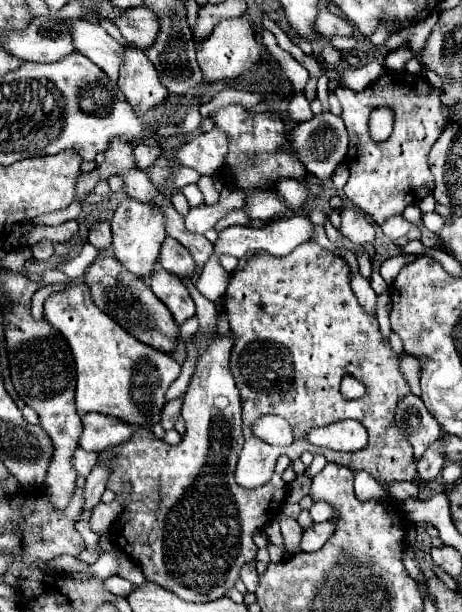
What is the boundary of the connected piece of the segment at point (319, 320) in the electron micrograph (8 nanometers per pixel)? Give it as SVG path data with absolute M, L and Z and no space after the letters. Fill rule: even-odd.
M315 242L299 244L293 252L287 256L273 256L269 252L259 252L241 271L231 275L231 282L225 293L224 312L229 314L231 330L235 332L235 346L231 352L231 372L237 380L237 388L241 392L241 404L243 404L243 436L245 446L239 454L237 468L235 468L235 480L243 488L259 488L263 486L275 468L275 462L281 454L287 454L291 460L299 458L305 450L311 454L323 454L327 462L343 464L351 468L353 472L365 470L379 482L415 482L417 480L417 466L413 458L413 446L407 438L401 436L401 432L395 426L395 408L401 398L411 394L411 386L405 380L405 376L399 372L399 360L403 356L409 356L401 350L395 352L391 344L381 336L377 318L359 306L351 286L349 286L349 272L351 268L335 256L333 252L321 248ZM343 376L353 376L359 382L363 382L367 393L357 400L345 400L339 392L339 384ZM267 414L277 414L285 418L293 432L295 442L289 448L273 448L259 438L253 436L251 424ZM353 418L361 422L369 434L369 446L347 454L347 452L335 452L327 448L319 448L309 444L303 436L317 426L327 426L337 420Z

